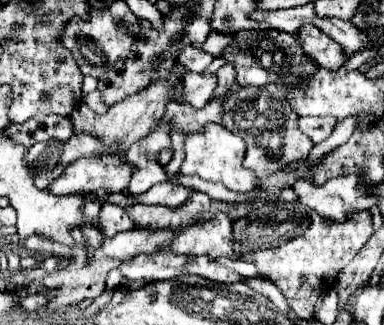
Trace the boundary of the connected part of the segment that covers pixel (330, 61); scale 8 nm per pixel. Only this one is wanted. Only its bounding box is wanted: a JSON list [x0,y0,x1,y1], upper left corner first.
[296,24,344,68]

